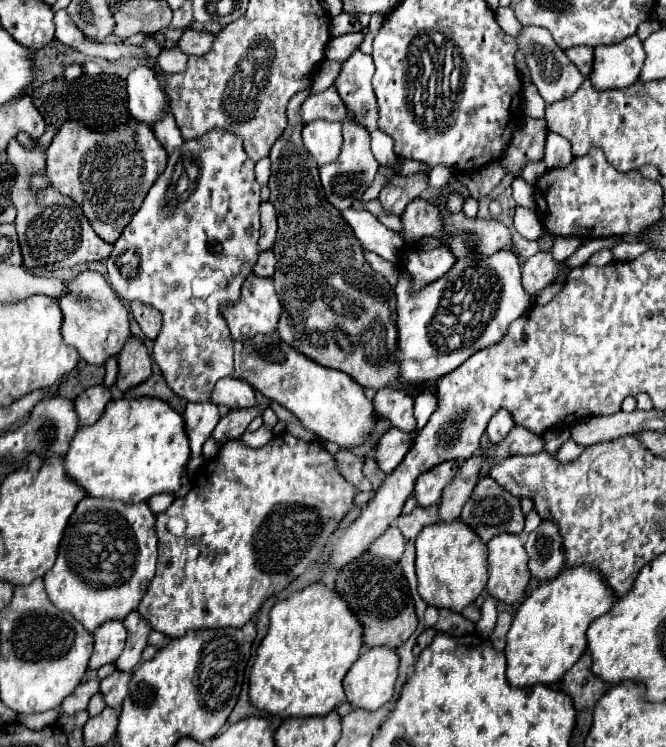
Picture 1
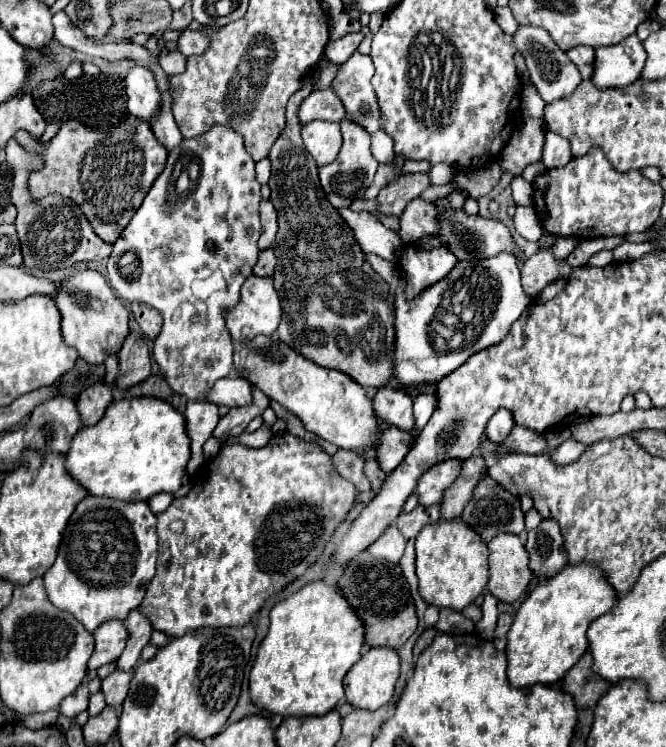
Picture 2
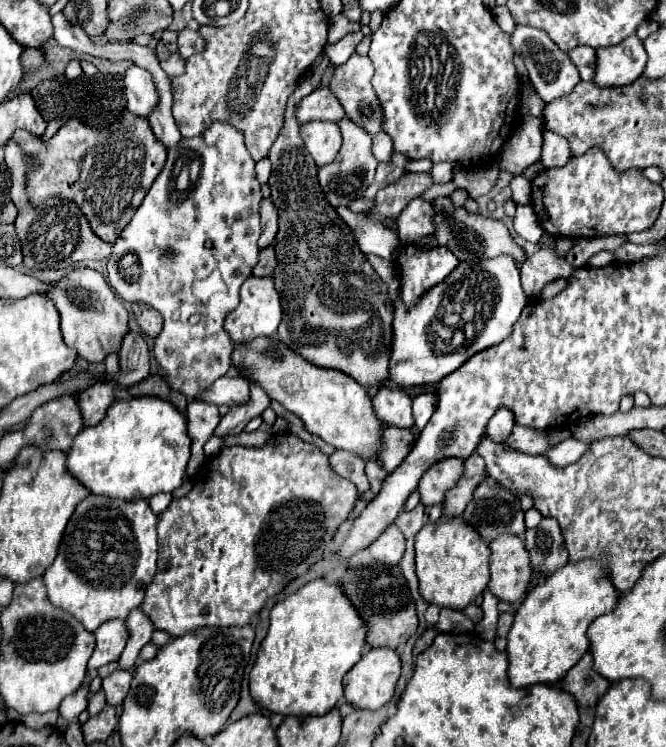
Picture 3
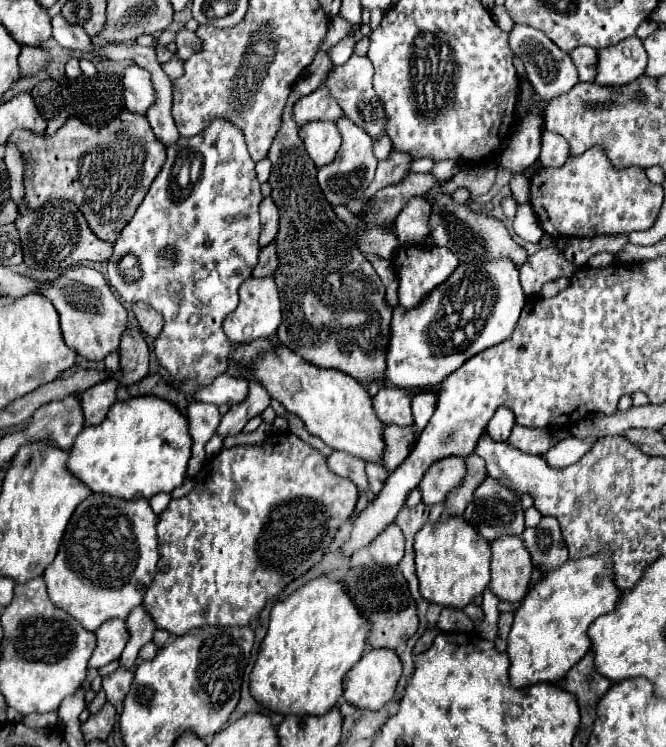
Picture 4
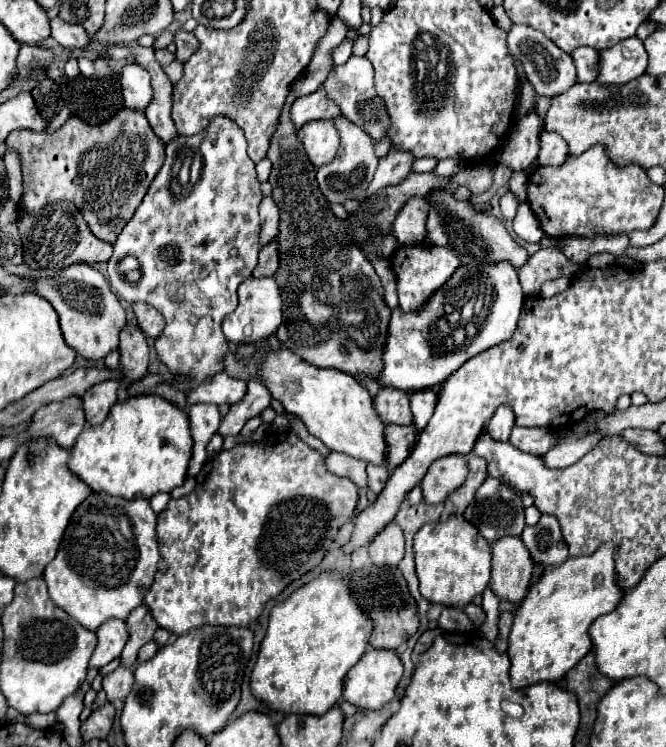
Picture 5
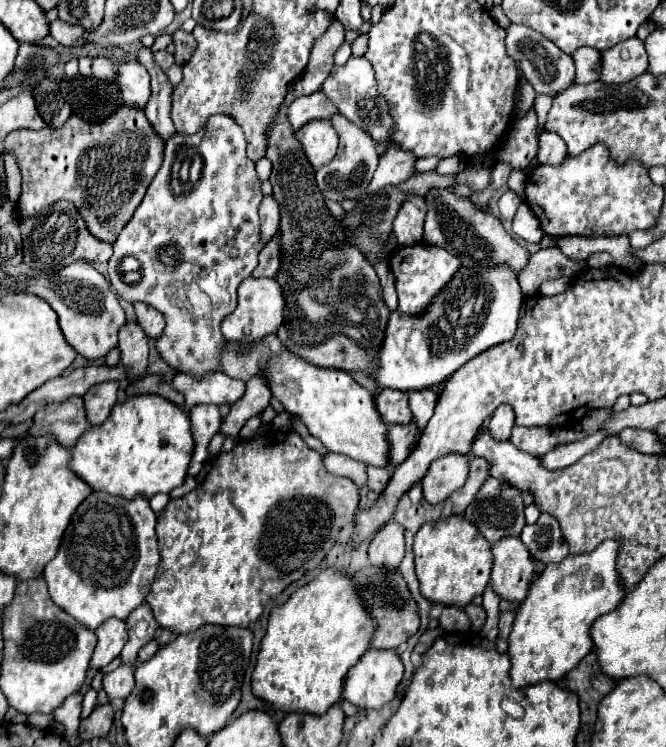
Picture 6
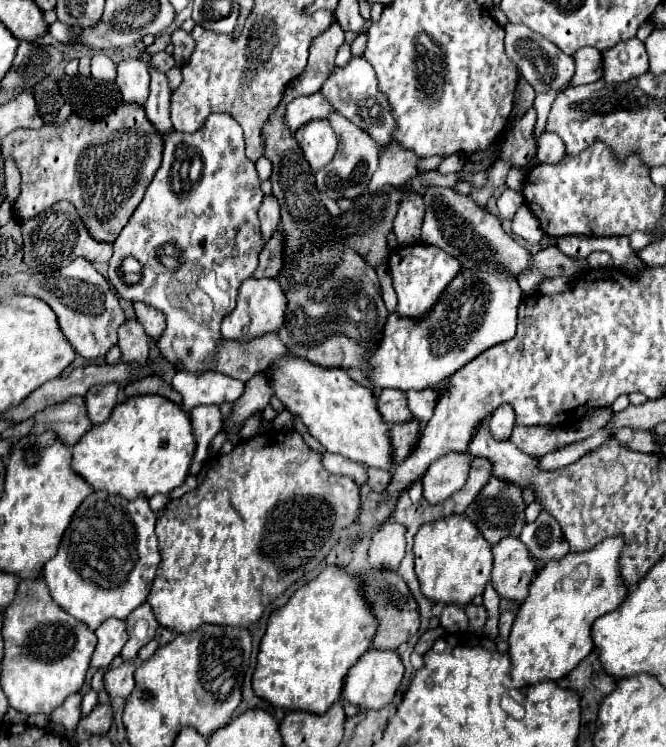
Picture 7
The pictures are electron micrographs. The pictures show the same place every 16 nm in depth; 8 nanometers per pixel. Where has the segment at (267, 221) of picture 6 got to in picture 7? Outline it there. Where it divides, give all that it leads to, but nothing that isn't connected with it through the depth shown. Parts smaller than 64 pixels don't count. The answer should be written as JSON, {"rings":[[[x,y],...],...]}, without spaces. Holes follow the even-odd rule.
{"rings":[[[264,196],[262,206],[260,206],[260,230],[262,230],[262,238],[268,240],[272,236],[272,232],[278,228],[280,224],[280,206],[278,200],[274,196]]]}

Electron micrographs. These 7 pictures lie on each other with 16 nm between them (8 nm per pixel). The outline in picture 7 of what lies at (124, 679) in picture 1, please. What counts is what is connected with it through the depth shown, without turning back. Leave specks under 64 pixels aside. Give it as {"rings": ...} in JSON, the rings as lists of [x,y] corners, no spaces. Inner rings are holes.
{"rings":[[[124,662],[122,666],[110,670],[104,678],[106,690],[110,692],[112,698],[126,698],[132,688],[134,688],[134,672],[136,672],[136,662]]]}

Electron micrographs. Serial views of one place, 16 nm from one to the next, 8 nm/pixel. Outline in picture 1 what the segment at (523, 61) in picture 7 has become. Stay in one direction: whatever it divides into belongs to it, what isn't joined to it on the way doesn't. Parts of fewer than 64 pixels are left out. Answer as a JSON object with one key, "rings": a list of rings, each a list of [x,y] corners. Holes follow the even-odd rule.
{"rings":[[[524,26],[514,40],[516,40],[518,50],[524,52],[526,64],[528,64],[528,70],[532,76],[532,84],[538,88],[538,92],[546,100],[546,104],[572,96],[572,92],[576,92],[576,88],[584,82],[578,68],[568,60],[566,52],[560,50],[560,46],[556,46],[556,42],[552,40],[548,30],[538,28],[538,26]]]}

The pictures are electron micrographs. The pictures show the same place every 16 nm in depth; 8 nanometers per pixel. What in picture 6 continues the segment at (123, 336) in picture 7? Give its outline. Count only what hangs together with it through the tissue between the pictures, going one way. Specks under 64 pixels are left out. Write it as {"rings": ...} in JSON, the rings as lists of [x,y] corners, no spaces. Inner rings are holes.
{"rings":[[[126,322],[118,332],[118,348],[122,352],[120,362],[130,368],[130,376],[138,378],[148,366],[148,336],[138,322]]]}

